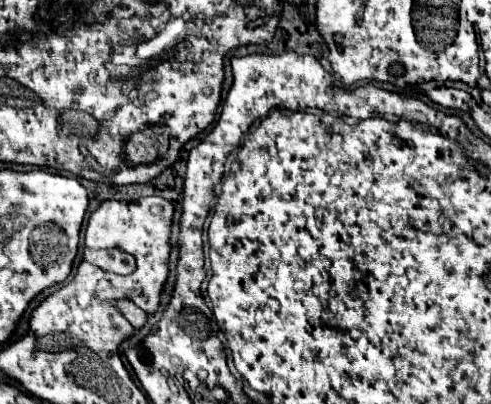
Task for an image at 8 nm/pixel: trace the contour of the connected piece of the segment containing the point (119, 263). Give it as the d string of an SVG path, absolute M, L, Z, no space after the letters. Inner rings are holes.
M85 248L85 260L93 262L95 266L99 266L107 272L115 272L121 276L127 276L135 270L135 258L119 248L111 248L111 250Z

